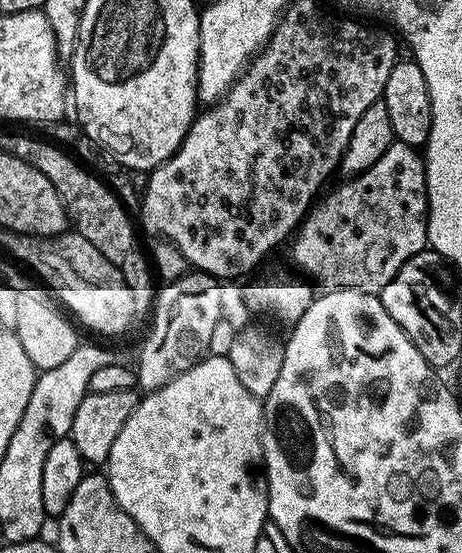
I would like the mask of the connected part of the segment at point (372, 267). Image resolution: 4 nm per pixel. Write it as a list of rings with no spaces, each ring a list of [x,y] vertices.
[[[396,142],[373,162],[373,166],[342,182],[340,188],[333,189],[327,197],[324,195],[303,217],[303,223],[290,241],[291,260],[304,272],[300,272],[304,277],[320,280],[324,289],[356,288],[362,292],[382,293],[397,270],[401,270],[413,254],[428,247],[427,165],[416,149]]]

